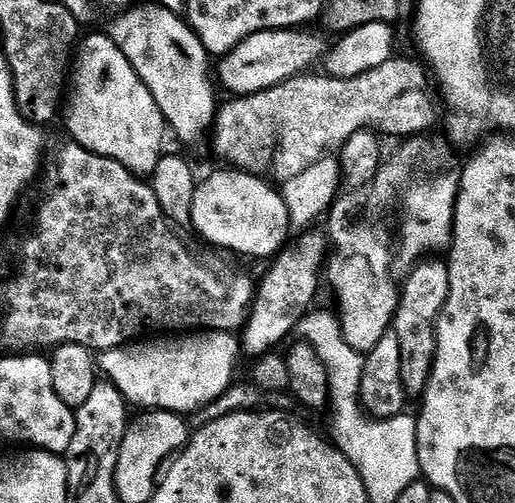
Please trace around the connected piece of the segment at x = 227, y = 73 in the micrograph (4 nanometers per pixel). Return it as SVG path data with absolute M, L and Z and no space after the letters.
M276 29L257 32L243 40L237 48L224 54L217 63L220 83L232 96L253 95L269 90L289 79L308 72L329 50L329 43L305 29Z

